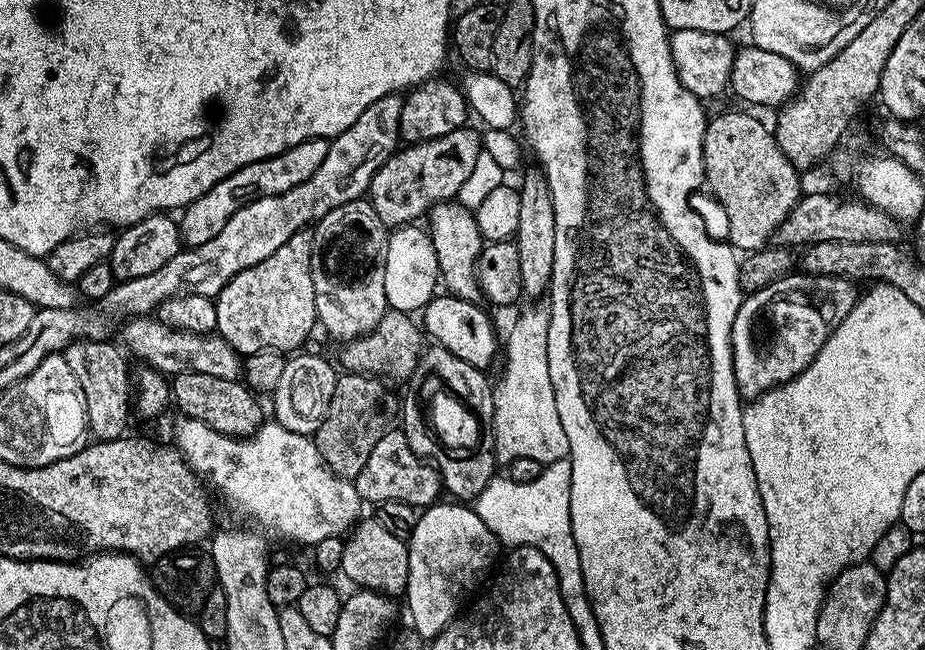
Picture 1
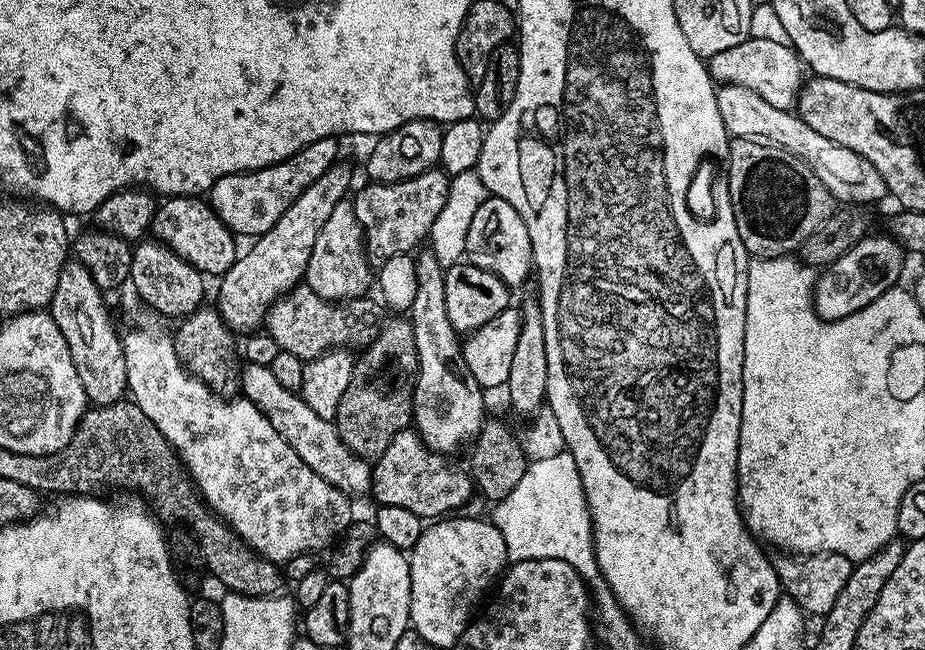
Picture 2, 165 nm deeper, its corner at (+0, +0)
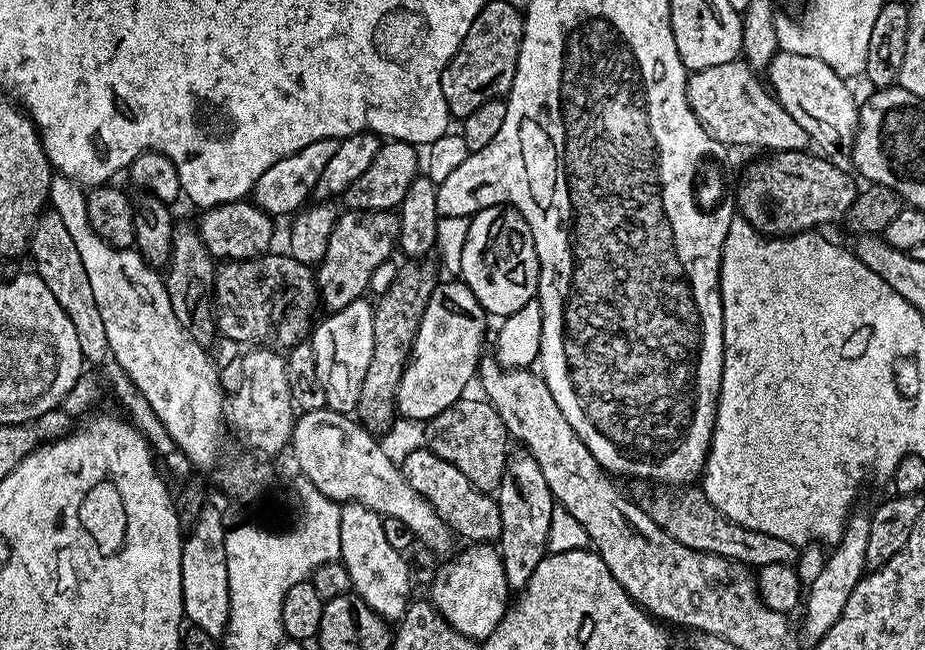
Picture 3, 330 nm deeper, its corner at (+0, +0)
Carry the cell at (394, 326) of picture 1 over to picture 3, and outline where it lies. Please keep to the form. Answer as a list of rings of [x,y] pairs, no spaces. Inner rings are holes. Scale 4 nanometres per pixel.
[[[289,254],[272,255],[255,256],[249,260],[225,260],[217,267],[214,315],[221,337],[224,335],[236,344],[268,345],[287,350],[293,344],[301,343],[311,333],[314,327],[312,315],[316,312],[316,304],[318,308],[318,285],[314,279],[313,269],[307,264],[300,264]]]

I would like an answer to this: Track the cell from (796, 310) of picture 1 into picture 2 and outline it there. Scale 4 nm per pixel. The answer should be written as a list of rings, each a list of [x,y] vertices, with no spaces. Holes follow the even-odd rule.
[[[866,235],[817,275],[816,286],[812,289],[816,313],[824,320],[840,320],[870,306],[870,302],[874,302],[874,298],[881,296],[886,289],[895,288],[901,283],[900,271],[904,268],[904,259],[904,249],[891,236]]]

